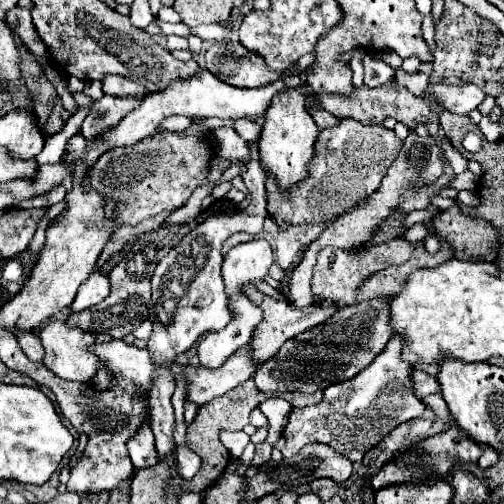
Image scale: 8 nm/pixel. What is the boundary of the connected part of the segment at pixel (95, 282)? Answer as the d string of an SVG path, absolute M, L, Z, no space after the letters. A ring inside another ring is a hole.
M93 272L89 276L89 280L81 284L81 288L71 304L71 310L81 312L85 308L91 308L91 306L103 302L107 298L107 294L109 294L109 278L105 274Z

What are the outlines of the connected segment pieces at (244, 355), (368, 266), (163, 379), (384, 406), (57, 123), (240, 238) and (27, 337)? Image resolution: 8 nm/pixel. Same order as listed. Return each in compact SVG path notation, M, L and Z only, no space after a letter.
M249 346L239 348L233 356L229 356L229 360L225 360L225 364L221 364L221 368L209 370L209 368L193 368L193 366L181 366L181 364L173 364L173 374L175 378L183 374L185 382L187 382L187 400L203 406L207 402L211 402L217 396L227 394L229 390L233 390L237 384L249 380L253 376L257 368L257 362L251 360L249 356Z
M395 238L391 242L383 242L379 246L371 246L367 250L361 250L361 254L349 252L349 250L339 250L339 248L325 248L319 252L317 264L313 268L313 280L311 280L311 292L317 304L321 306L351 306L355 304L357 296L357 286L373 276L375 272L403 264L409 260L409 254L415 250L415 244L407 244L403 238Z
M157 368L157 380L153 382L153 388L149 392L151 402L151 430L155 434L157 452L161 458L167 458L173 454L175 442L173 442L173 430L175 430L175 416L171 406L171 396L175 392L173 374L167 368Z
M393 336L381 356L377 356L377 360L373 360L373 364L361 370L355 378L325 388L323 400L319 404L293 408L289 424L283 430L283 458L295 456L309 442L321 442L331 446L351 462L361 462L363 454L379 444L393 428L421 416L425 404L411 390L411 366L399 358L401 346L401 336Z
M57 96L57 104L53 104L53 116L49 116L49 128L43 128L41 134L43 134L43 132L53 132L53 134L57 134L57 132L63 130L65 122L63 122L63 118L61 118L61 110L63 110L63 102L61 102L61 98Z
M236 233L230 236L225 243L223 244L222 248L222 254L225 256L225 254L233 247L236 246L239 243L247 242L249 239L253 239L253 235L247 234L247 233Z
M17 332L15 334L19 340L19 346L23 348L23 352L33 360L33 362L41 362L43 360L43 344L39 340L39 336L35 332Z

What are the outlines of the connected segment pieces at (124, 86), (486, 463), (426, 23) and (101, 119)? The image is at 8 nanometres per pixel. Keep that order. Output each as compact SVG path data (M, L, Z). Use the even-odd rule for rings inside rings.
M103 76L101 80L103 84L103 92L105 94L113 94L113 96L133 96L133 94L145 94L145 86L133 82L133 80L125 80L123 76Z
M485 446L483 450L485 450L485 452L483 452L483 456L479 458L479 462L477 462L477 464L479 464L479 468L481 468L481 470L487 470L487 468L491 468L491 466L497 462L497 458L499 458L499 456L497 456L497 452L493 452L493 450L491 450L491 448L487 448L487 446Z
M431 14L423 18L423 22L421 22L421 34L423 34L423 40L429 46L429 50L435 52L435 26L433 26L433 20L431 20Z
M103 96L97 100L91 111L81 125L81 132L86 139L92 139L115 126L127 112L133 111L145 96L133 96L133 98L113 98L113 96Z

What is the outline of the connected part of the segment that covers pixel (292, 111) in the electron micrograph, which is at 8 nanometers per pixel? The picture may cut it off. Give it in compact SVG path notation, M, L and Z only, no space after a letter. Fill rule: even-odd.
M307 84L299 86L299 88L283 88L275 94L275 98L271 100L271 106L265 112L265 122L263 122L263 130L261 130L261 138L259 138L259 152L261 152L261 162L265 172L273 174L279 182L279 186L283 188L285 194L287 188L291 188L293 184L297 184L299 180L303 180L307 176L307 164L313 158L313 144L317 138L317 124L311 118L309 110L307 110L307 96L309 96L309 88Z

